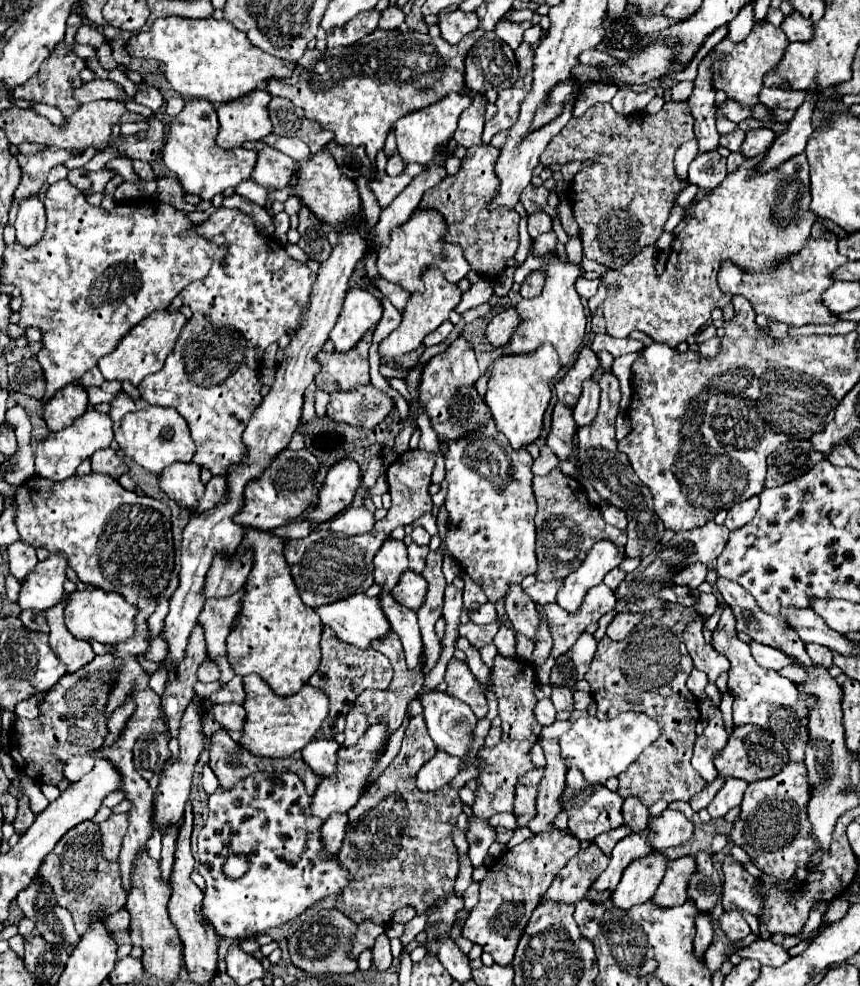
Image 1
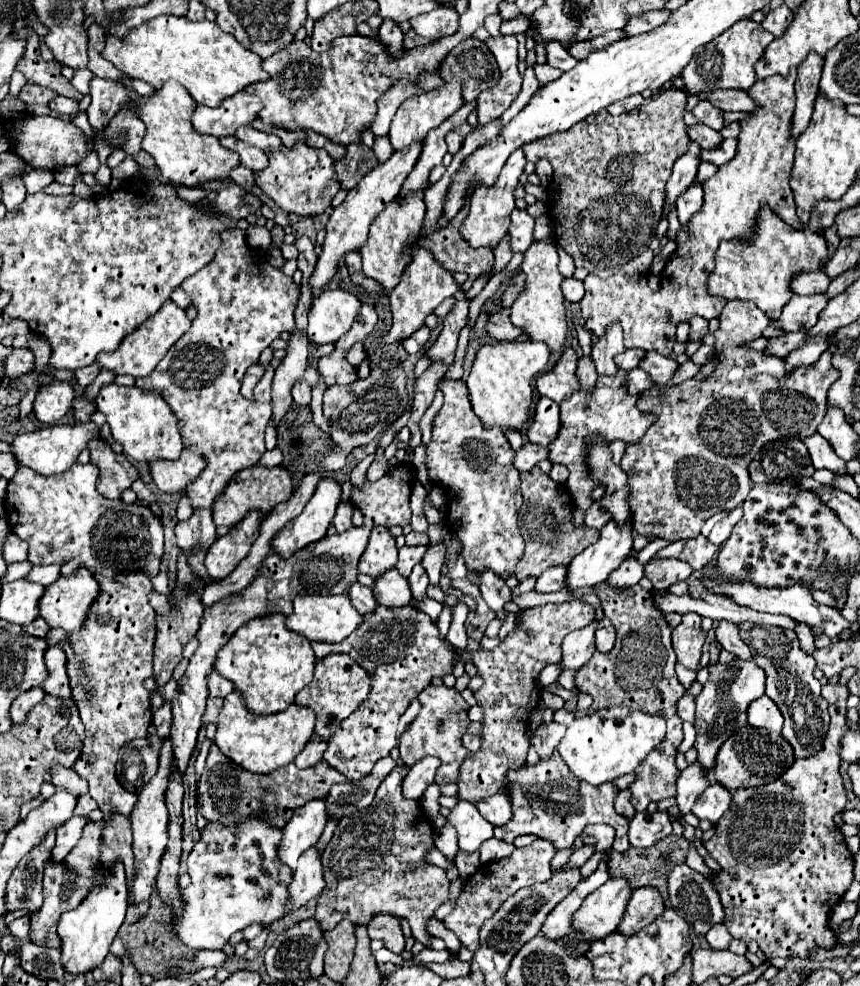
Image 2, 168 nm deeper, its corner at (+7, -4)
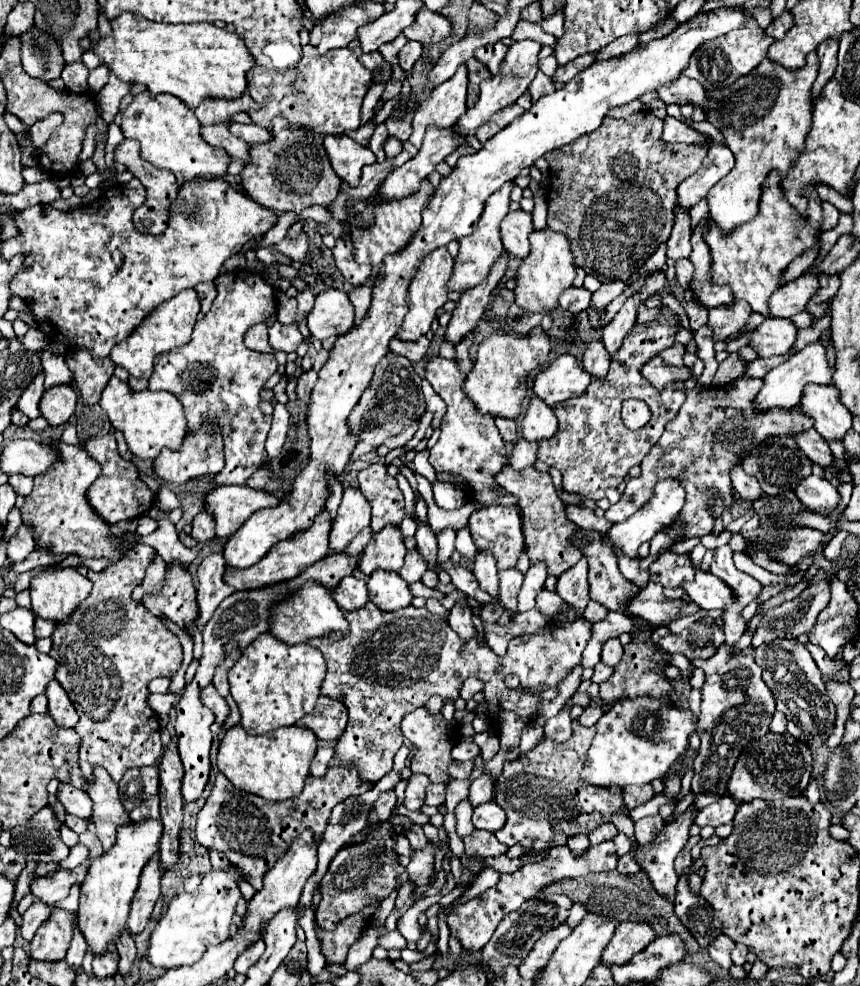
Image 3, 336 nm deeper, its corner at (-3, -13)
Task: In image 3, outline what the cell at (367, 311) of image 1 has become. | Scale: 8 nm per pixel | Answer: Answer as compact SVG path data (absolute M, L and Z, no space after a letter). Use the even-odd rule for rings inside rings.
M336 288L322 290L312 310L308 312L308 328L318 340L326 340L328 336L344 334L354 324L354 308L346 296L346 292Z

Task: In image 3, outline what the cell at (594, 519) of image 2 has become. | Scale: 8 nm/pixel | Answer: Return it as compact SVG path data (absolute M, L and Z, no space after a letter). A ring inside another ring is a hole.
M566 506L564 508L568 514L568 520L572 520L578 528L586 528L586 530L596 530L606 534L608 528L612 526L606 518L598 518L592 510L588 508L580 508L580 506Z

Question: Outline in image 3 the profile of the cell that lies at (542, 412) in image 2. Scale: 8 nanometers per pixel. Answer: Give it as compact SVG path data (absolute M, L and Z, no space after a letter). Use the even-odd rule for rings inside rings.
M538 396L530 398L530 406L522 420L522 436L526 440L538 442L556 434L558 420L550 406L546 406Z

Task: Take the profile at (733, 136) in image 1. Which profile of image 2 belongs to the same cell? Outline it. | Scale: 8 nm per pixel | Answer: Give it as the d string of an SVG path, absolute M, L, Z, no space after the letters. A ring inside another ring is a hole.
M702 123L696 127L688 127L688 135L694 137L694 141L698 141L702 149L712 149L722 141L722 135L718 131L714 131Z

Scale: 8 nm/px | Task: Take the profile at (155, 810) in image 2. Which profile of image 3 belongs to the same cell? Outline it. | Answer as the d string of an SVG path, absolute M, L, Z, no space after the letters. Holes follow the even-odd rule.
M156 854L144 866L144 872L140 876L140 884L138 884L136 896L132 898L132 912L128 916L128 930L130 930L132 936L140 934L144 930L146 922L150 920L152 908L154 908L156 900L160 898L160 878L162 878L160 856Z

